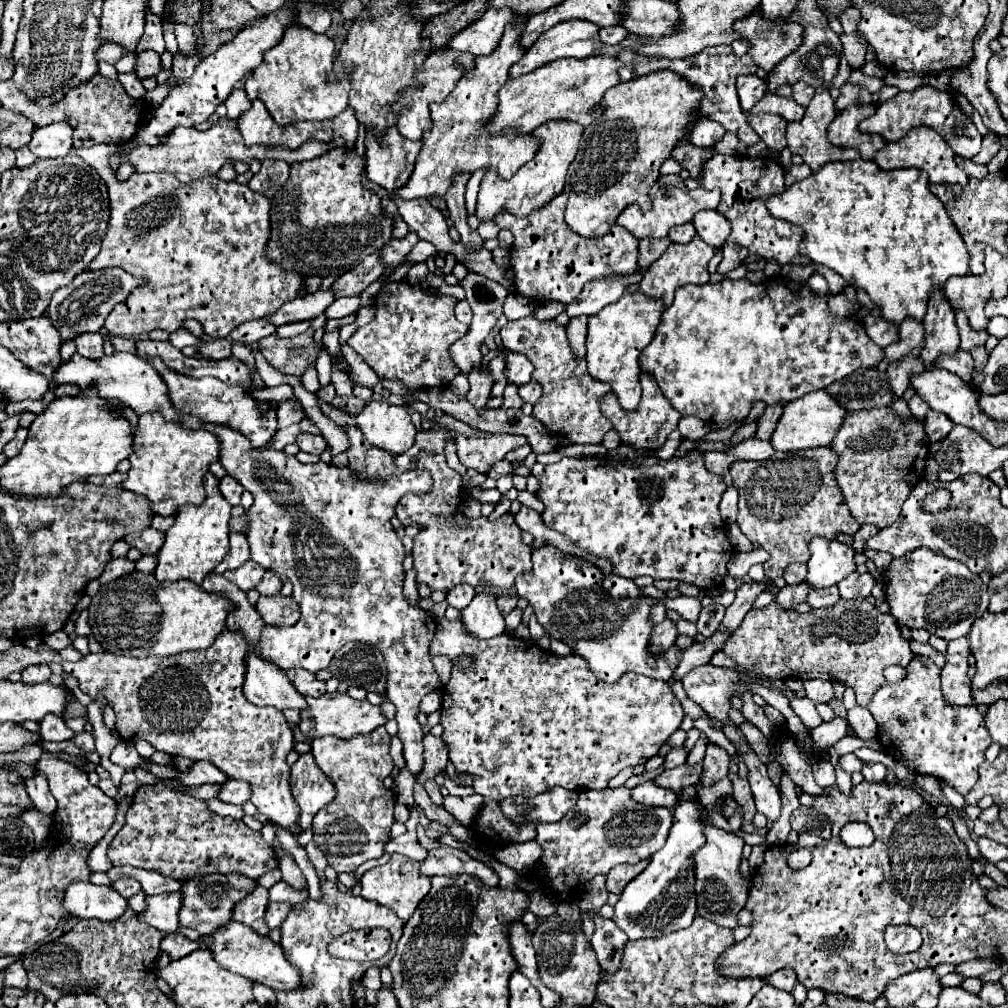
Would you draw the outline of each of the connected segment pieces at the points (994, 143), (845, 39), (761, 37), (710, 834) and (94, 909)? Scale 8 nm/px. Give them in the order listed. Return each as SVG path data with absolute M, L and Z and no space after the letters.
M987 134L983 138L983 146L981 146L981 152L973 158L977 164L989 164L989 160L1001 150L1001 142L997 138L997 134Z
M843 34L841 42L843 42L843 54L851 64L851 68L861 70L861 66L865 64L865 44L861 44L855 34Z
M757 10L751 12L751 16L745 16L745 20L737 20L735 32L751 44L747 54L765 72L769 72L769 68L773 70L779 60L783 60L789 52L797 50L803 38L801 24L763 20Z
M703 824L705 846L699 848L693 856L695 862L695 892L697 892L697 912L713 920L719 926L735 928L735 914L745 906L747 900L747 886L739 876L739 862L743 852L743 838L731 832L717 828L715 824Z
M75 882L67 886L63 906L75 918L115 920L125 912L127 902L111 886Z

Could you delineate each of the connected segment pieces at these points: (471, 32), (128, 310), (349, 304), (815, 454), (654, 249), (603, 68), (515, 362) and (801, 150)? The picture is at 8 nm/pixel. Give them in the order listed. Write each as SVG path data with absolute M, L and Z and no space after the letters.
M487 8L487 12L477 22L461 30L447 47L459 52L471 52L475 56L489 54L497 48L505 26L523 24L525 18L527 16L515 16L511 8Z
M101 144L101 146L95 146L95 148L71 148L71 154L75 156L81 156L89 166L93 166L99 176L105 180L107 188L109 188L109 204L111 204L111 224L109 224L109 230L107 230L107 236L103 238L103 244L101 244L101 252L97 254L97 258L89 264L89 270L97 270L97 268L105 268L105 266L119 266L123 270L127 270L131 276L137 276L141 280L145 280L143 286L137 286L129 298L125 300L125 304L117 304L113 308L113 312L107 316L105 320L105 328L109 330L111 336L141 336L141 334L149 334L151 330L155 328L161 328L161 330L167 330L167 332L175 332L181 328L181 324L187 320L187 318L195 318L203 324L205 328L205 334L209 334L211 338L225 338L231 334L233 328L237 328L239 324L247 322L247 320L255 320L255 318L263 318L275 310L281 308L283 302L287 300L293 300L297 298L299 290L301 290L301 282L303 278L297 274L297 272L285 272L281 266L273 264L271 260L267 260L265 256L265 244L269 240L269 208L271 208L271 202L269 198L257 194L257 192L251 192L249 186L243 186L243 184L237 184L235 180L233 182L225 182L217 176L207 176L203 180L195 180L191 184L183 184L179 182L175 176L171 176L169 172L159 172L159 174L131 174L125 182L119 182L115 178L115 172L109 168L109 156L111 156L111 150L115 150L117 146L107 146L107 144Z
M337 298L327 310L325 316L327 318L343 318L349 314L355 314L359 310L359 298Z
M827 446L775 452L771 458L761 462L731 464L733 486L739 490L737 524L749 540L769 552L769 560L763 562L769 580L781 576L783 568L791 562L807 562L807 542L815 536L833 538L839 532L853 536L861 528L861 524L849 514L843 494L839 492L833 476L835 464L837 454Z
M669 238L661 240L639 240L639 268L647 268L651 262L655 262L671 244Z
M589 56L587 60L563 58L545 64L517 80L507 80L499 90L497 112L485 124L485 130L489 134L505 134L509 130L515 134L529 134L549 120L577 122L585 128L595 118L591 110L601 102L603 94L619 84L619 68L621 62L615 56Z
M511 352L507 356L507 366L503 370L503 374L507 376L507 380L515 386L523 386L531 380L531 372L533 372L533 364L529 362L527 356L519 354L519 352Z
M827 90L819 92L813 96L811 104L805 108L805 116L803 120L798 122L788 122L786 126L786 140L789 150L793 154L799 154L803 158L803 162L807 166L811 166L813 172L817 172L821 166L829 164L829 162L837 162L837 160L857 160L859 158L859 152L857 150L843 150L839 146L833 146L829 140L827 140L827 128L829 124L833 122L837 110L835 110L835 104L833 104L833 98Z

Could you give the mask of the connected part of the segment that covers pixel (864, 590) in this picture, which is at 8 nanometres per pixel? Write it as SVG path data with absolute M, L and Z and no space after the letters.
M853 572L847 578L843 578L837 586L839 586L841 598L847 598L847 600L851 600L851 598L867 598L871 594L871 588L875 586L875 580L871 578L871 574Z

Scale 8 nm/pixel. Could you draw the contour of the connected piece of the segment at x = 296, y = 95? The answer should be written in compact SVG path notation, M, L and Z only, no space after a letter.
M289 26L283 34L283 40L273 46L271 50L265 52L263 62L251 72L251 76L245 80L245 92L249 96L249 100L263 100L263 104L267 106L271 118L279 124L279 126L287 126L287 124L295 124L301 120L327 120L327 118L335 118L337 114L341 114L347 108L347 96L349 96L349 80L337 80L333 76L333 54L335 54L335 44L331 38L327 38L325 34L313 34L309 28L305 26Z

